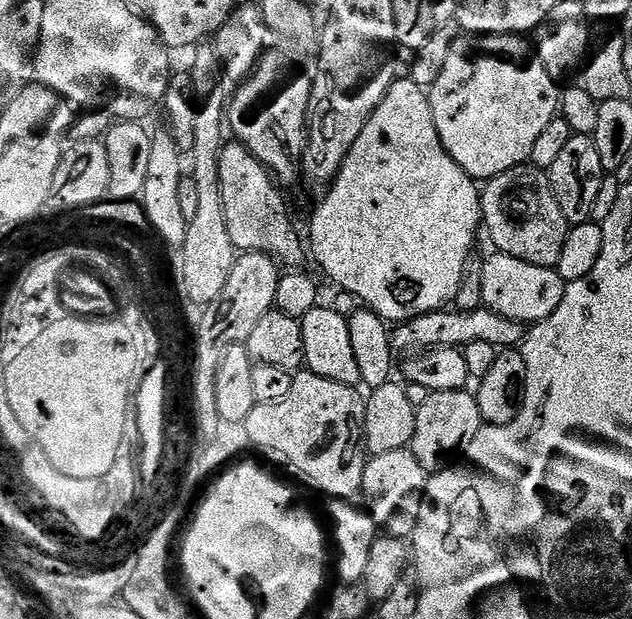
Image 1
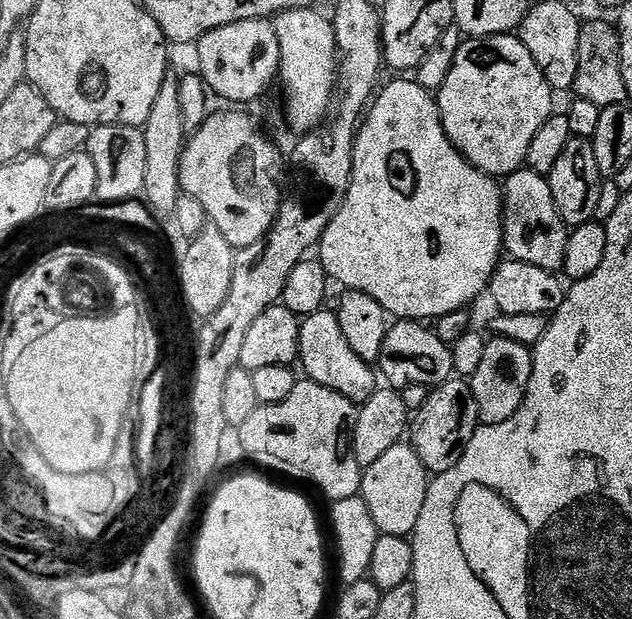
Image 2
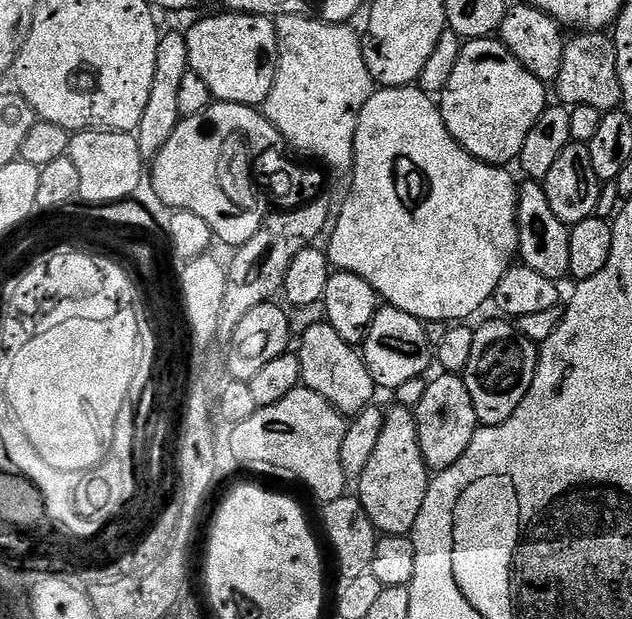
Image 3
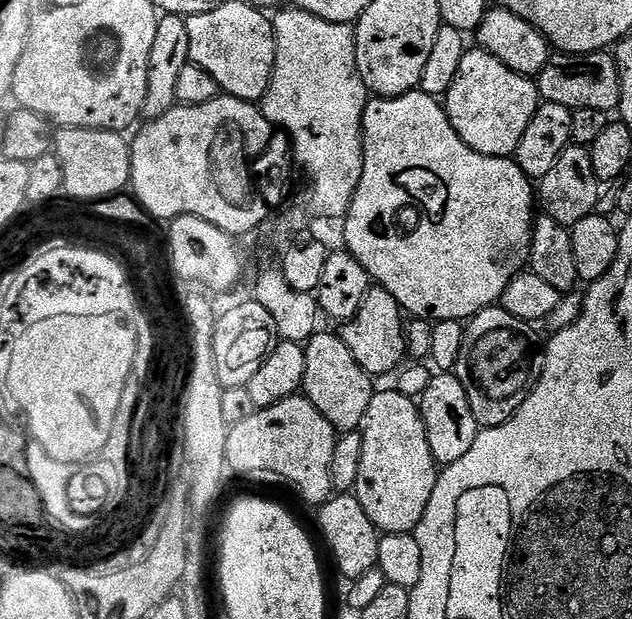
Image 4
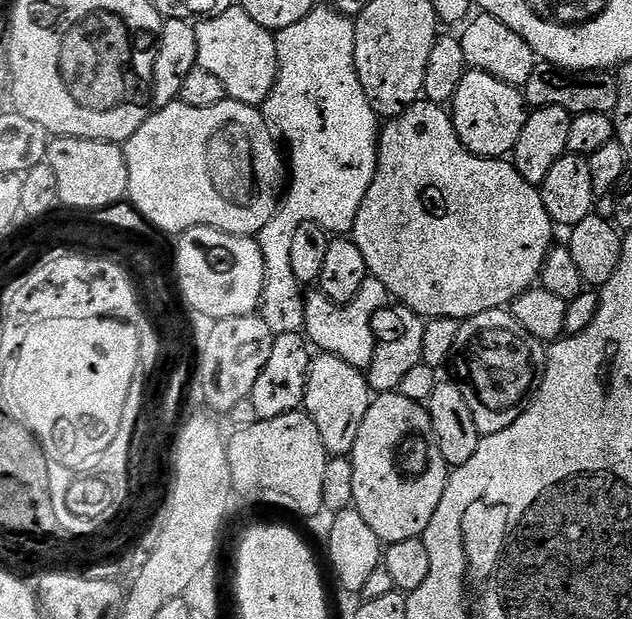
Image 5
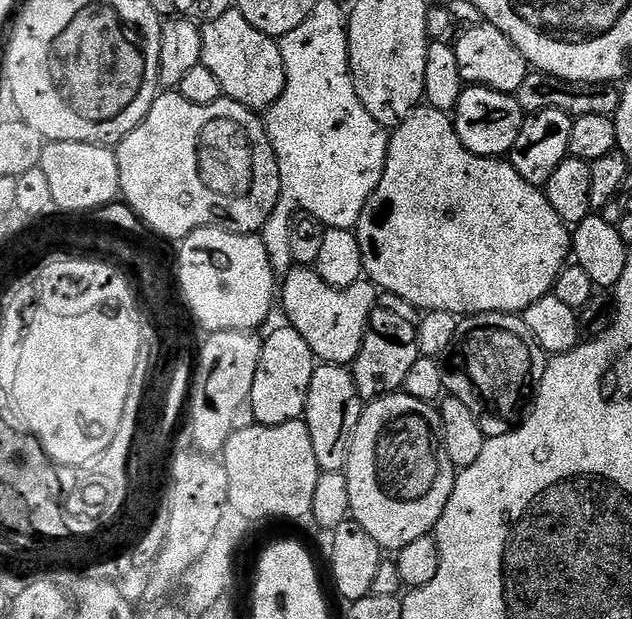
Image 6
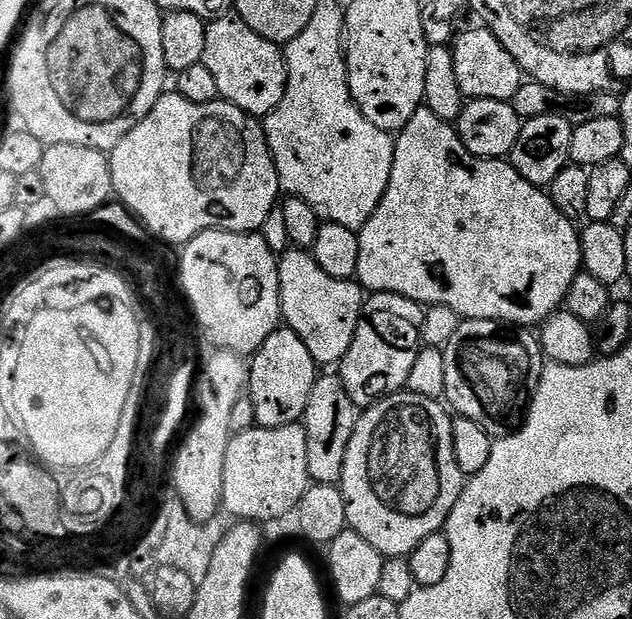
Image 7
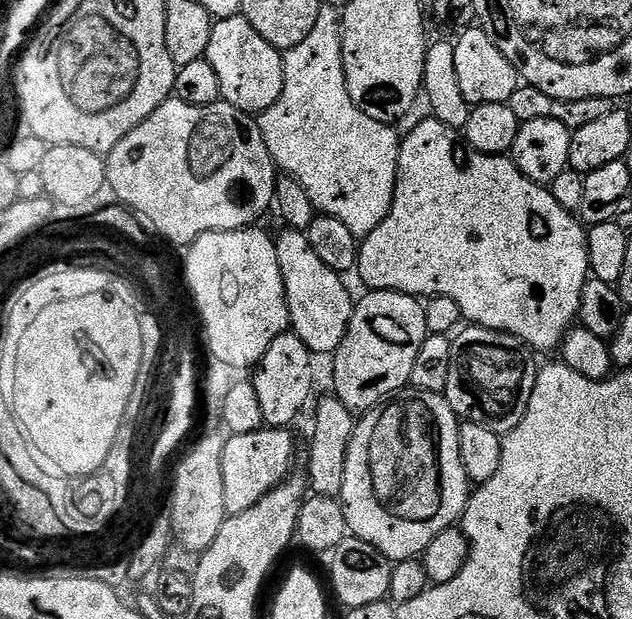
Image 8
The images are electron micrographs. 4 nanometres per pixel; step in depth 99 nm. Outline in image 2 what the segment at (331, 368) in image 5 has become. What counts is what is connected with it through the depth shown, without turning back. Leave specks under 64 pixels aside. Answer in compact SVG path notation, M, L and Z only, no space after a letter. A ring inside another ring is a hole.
M321 310L301 319L298 364L304 367L303 375L307 379L326 386L326 390L334 390L334 394L342 394L342 398L350 398L357 406L368 400L378 387L373 365L354 354L350 342L346 342L346 334L342 334L342 322L338 322L332 310Z

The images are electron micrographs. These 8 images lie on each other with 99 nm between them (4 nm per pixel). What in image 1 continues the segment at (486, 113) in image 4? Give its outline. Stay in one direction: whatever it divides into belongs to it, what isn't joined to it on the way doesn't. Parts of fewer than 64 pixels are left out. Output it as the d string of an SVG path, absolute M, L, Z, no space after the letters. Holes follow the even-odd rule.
M461 34L458 42L454 42L450 54L446 57L446 67L442 69L438 82L434 82L434 86L428 92L428 101L434 114L434 126L438 126L438 138L442 138L442 146L446 150L446 154L450 154L450 158L454 158L454 162L458 162L458 166L462 166L462 170L466 170L466 174L470 174L472 179L477 182L490 181L498 174L506 174L506 170L514 170L520 164L529 163L532 159L534 142L542 135L542 130L546 130L546 126L550 126L550 122L557 119L560 110L561 85L557 84L554 78L550 78L550 74L546 74L546 66L542 66L533 45L529 41L527 44L524 40L527 39L521 38L519 35L481 36L479 34Z

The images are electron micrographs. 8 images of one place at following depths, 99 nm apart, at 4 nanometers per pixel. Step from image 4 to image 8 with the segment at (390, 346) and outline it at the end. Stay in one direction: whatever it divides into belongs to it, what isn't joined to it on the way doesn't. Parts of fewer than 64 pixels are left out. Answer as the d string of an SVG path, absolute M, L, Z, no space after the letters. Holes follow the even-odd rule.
M284 230L281 236L275 237L275 241L291 331L302 338L302 342L306 342L308 349L317 357L331 357L338 350L342 338L346 338L354 307L354 296L348 293L348 288L344 285L345 277L330 270L330 266L326 266L326 262L314 254L303 231Z

